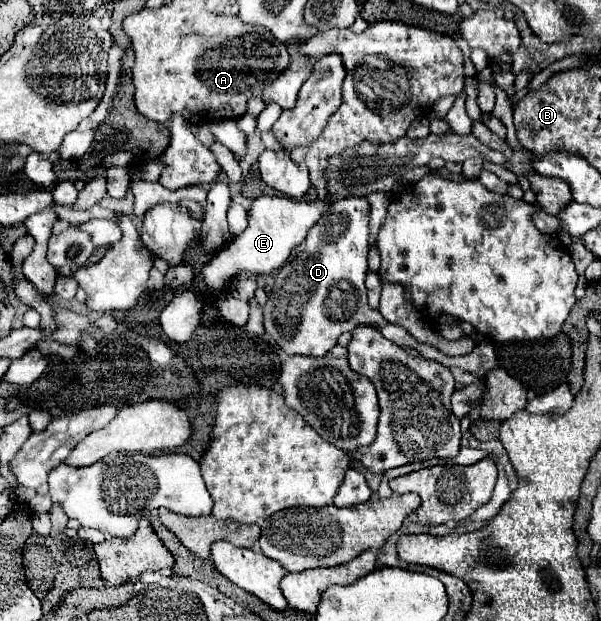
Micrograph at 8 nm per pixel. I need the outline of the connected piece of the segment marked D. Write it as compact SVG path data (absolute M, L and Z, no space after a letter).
M342 198L332 202L310 228L298 254L278 270L274 288L262 306L264 330L270 342L288 356L300 354L322 358L338 344L340 334L352 332L358 326L370 326L402 348L414 348L424 358L436 360L448 368L458 366L478 378L484 378L498 366L494 346L490 342L482 340L468 356L446 356L438 348L418 342L404 328L386 322L376 310L370 310L364 286L368 272L368 216L370 204L366 198Z

